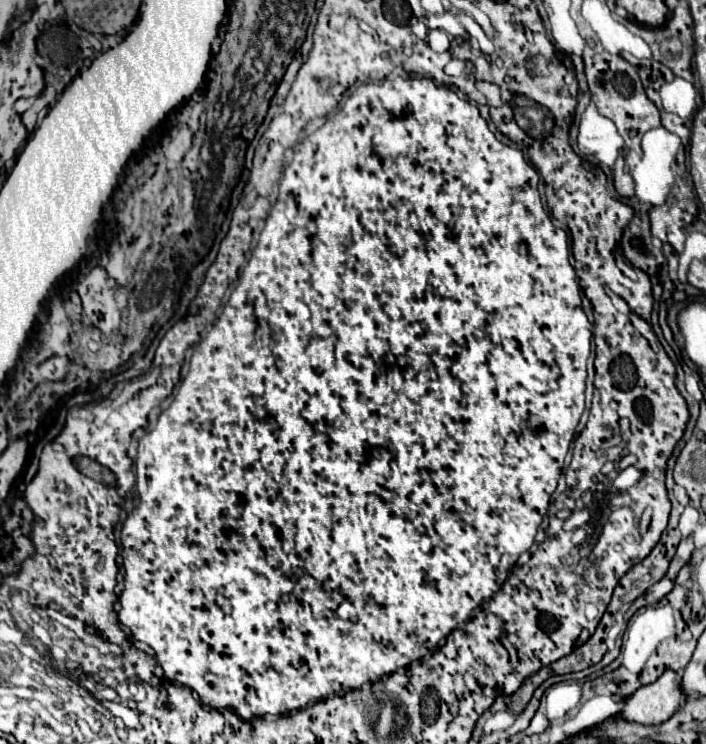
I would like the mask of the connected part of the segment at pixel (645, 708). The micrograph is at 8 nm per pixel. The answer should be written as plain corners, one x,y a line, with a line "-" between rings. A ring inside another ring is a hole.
665,670
653,684
641,686
627,698
621,718
639,724
661,724
669,720
685,704
681,694
681,674

